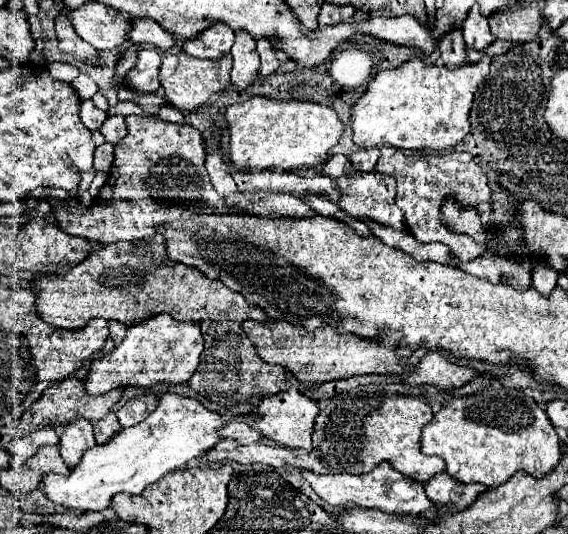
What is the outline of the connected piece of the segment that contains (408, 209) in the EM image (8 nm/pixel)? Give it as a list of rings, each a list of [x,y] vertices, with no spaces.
[[[383,146],[381,148],[381,158],[375,166],[377,172],[393,176],[397,182],[397,196],[395,204],[403,210],[405,222],[409,226],[409,232],[419,240],[419,242],[443,242],[447,244],[459,260],[473,260],[473,256],[479,256],[483,250],[473,244],[470,236],[459,236],[453,234],[443,222],[441,222],[441,212],[437,206],[447,196],[453,196],[461,202],[469,202],[477,206],[481,212],[483,222],[491,222],[491,188],[489,180],[483,174],[483,170],[473,162],[473,156],[467,152],[447,152],[447,154],[407,154],[401,152],[393,146]]]

